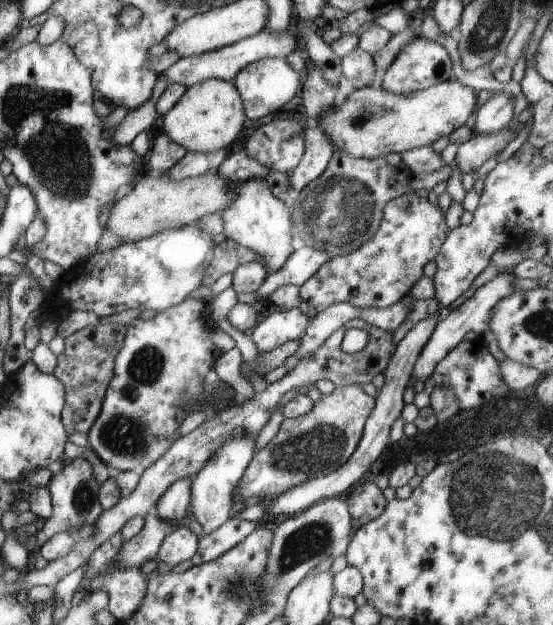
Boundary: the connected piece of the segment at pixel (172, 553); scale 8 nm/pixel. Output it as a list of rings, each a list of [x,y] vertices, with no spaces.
[[[187,526],[176,528],[163,539],[158,550],[158,561],[171,568],[190,559],[198,550],[197,537]]]

